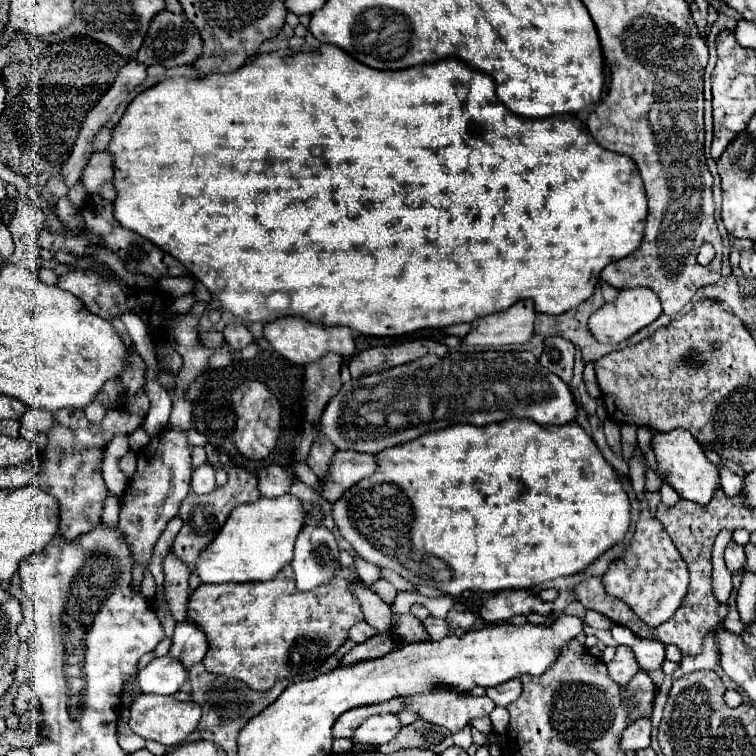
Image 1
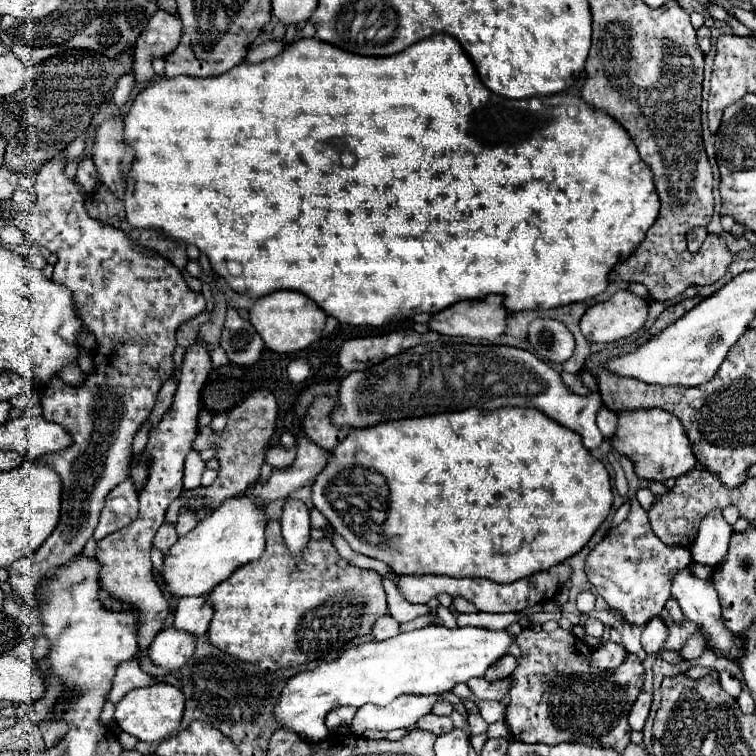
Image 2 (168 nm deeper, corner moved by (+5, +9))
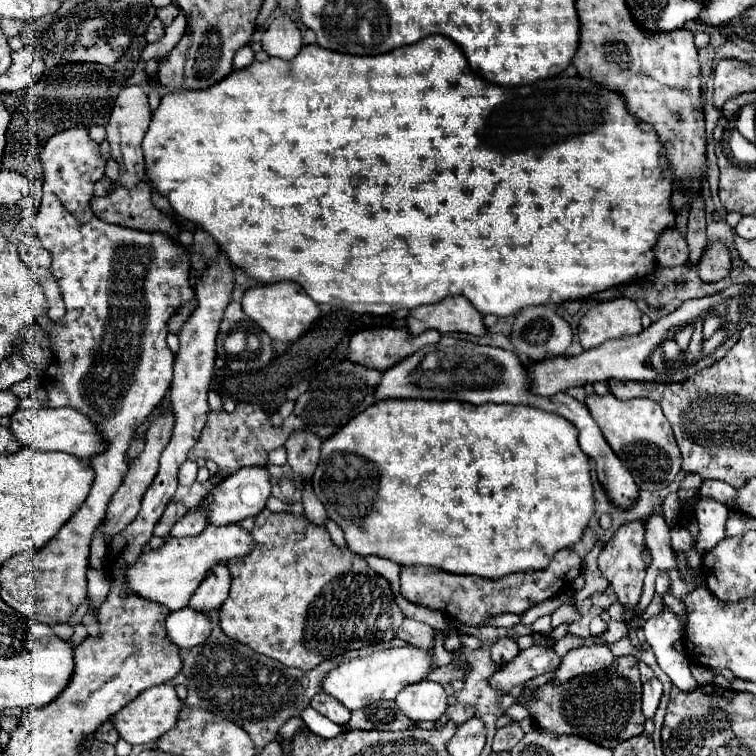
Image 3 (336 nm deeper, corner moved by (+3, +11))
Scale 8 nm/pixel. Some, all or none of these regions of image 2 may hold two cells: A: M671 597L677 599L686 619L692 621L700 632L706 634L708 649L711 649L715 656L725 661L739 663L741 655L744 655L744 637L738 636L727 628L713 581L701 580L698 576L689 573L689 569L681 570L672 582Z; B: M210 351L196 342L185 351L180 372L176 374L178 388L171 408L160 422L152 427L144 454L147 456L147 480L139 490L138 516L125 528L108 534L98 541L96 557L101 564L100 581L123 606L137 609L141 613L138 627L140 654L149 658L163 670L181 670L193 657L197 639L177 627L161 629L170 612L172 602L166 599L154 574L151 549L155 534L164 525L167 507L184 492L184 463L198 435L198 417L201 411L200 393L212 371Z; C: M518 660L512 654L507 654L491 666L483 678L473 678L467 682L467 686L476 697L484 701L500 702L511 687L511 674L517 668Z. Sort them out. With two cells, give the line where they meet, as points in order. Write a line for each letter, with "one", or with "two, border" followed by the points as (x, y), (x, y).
A: one
B: two, border (160, 628), (152, 638), (144, 654)
C: two, border (509, 678), (506, 677), (490, 682), (484, 679)

